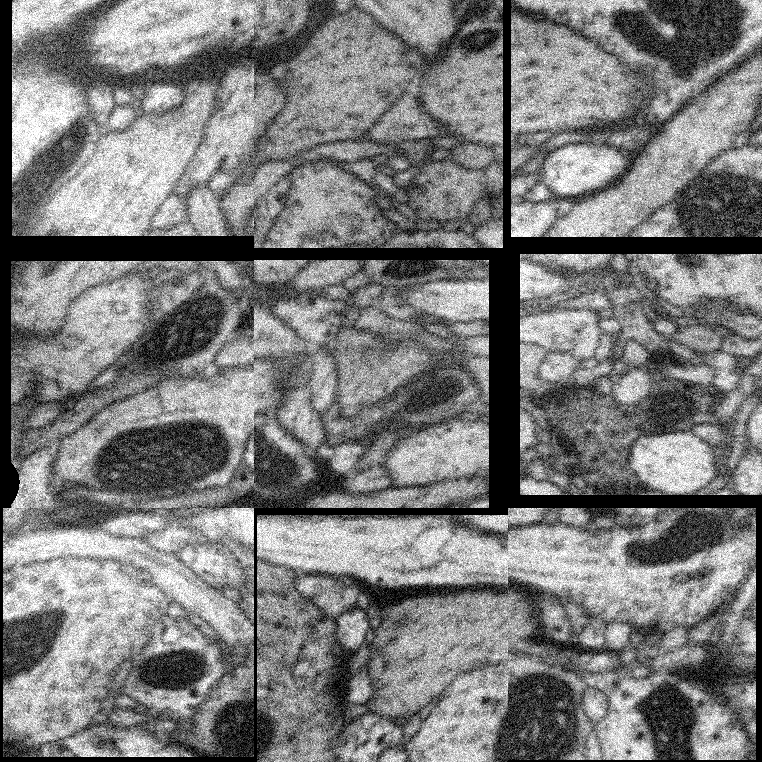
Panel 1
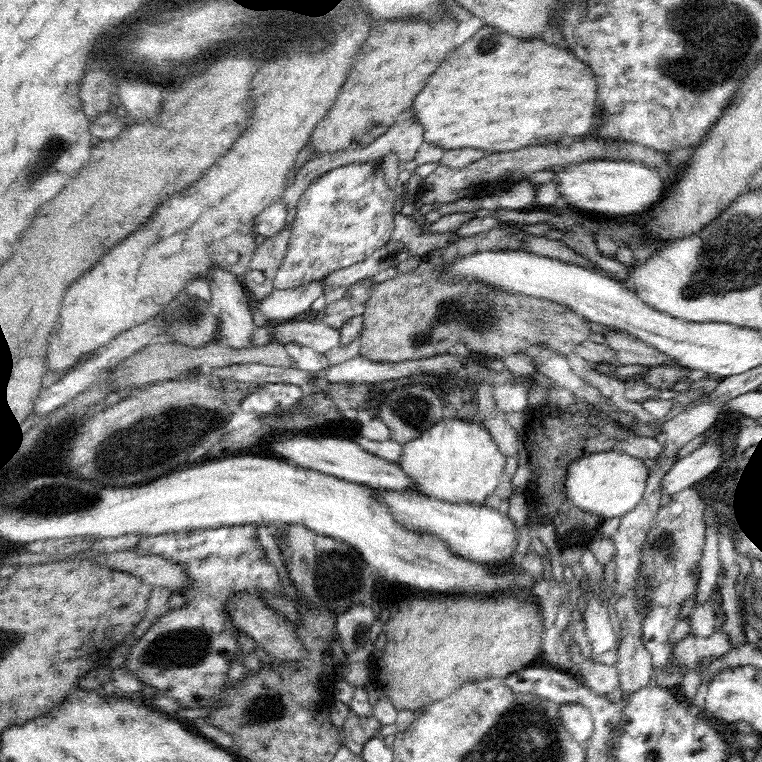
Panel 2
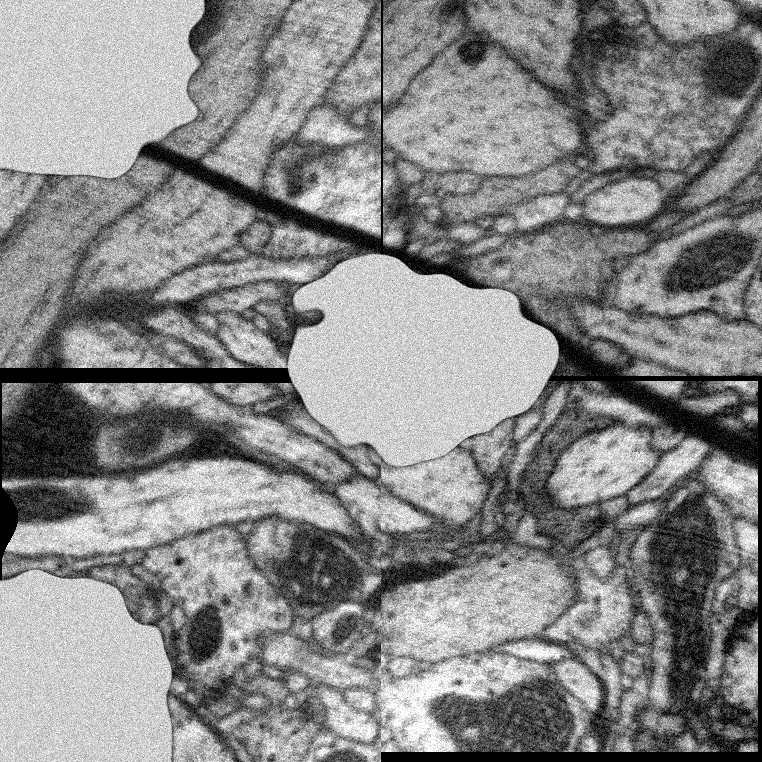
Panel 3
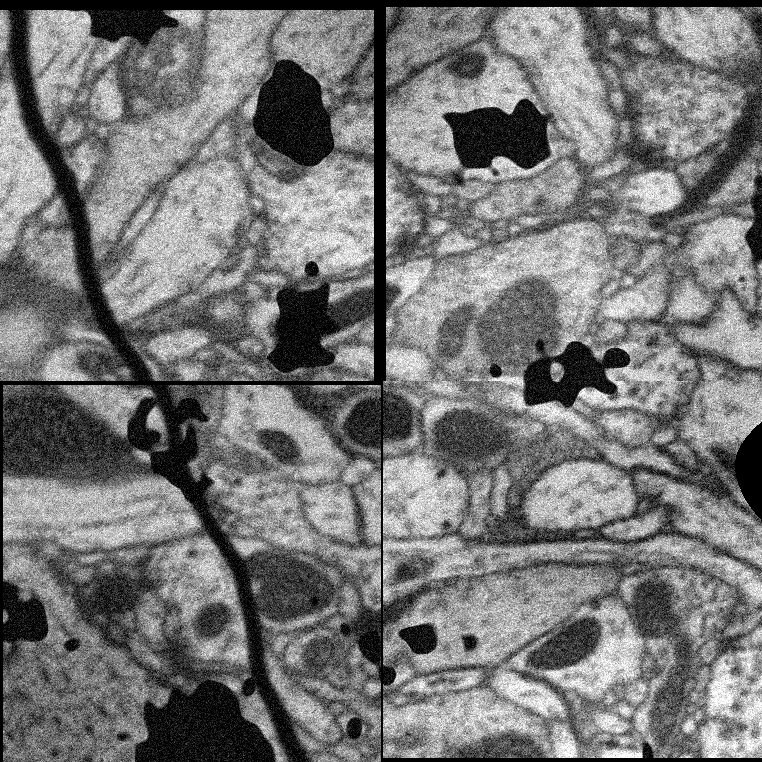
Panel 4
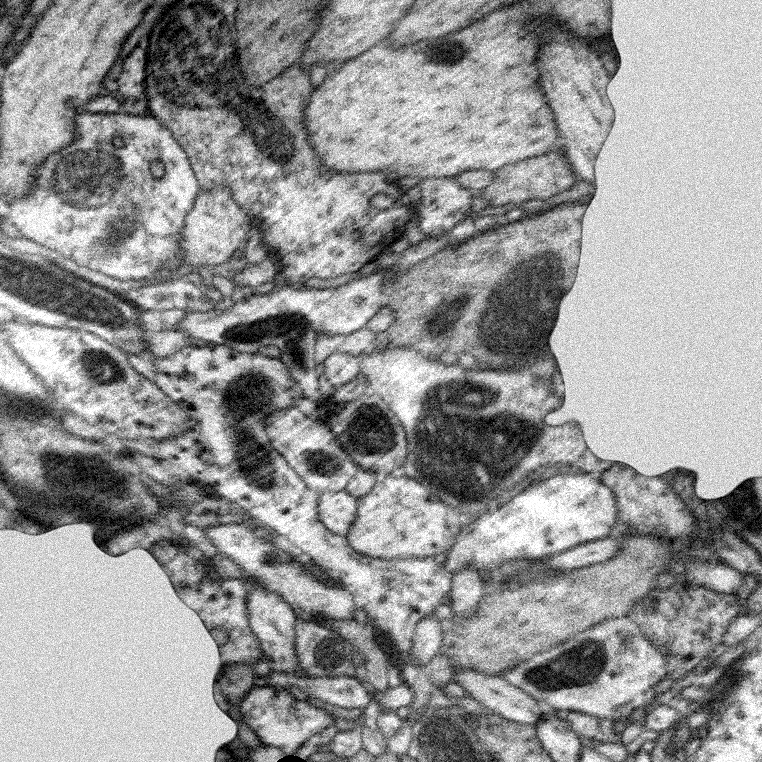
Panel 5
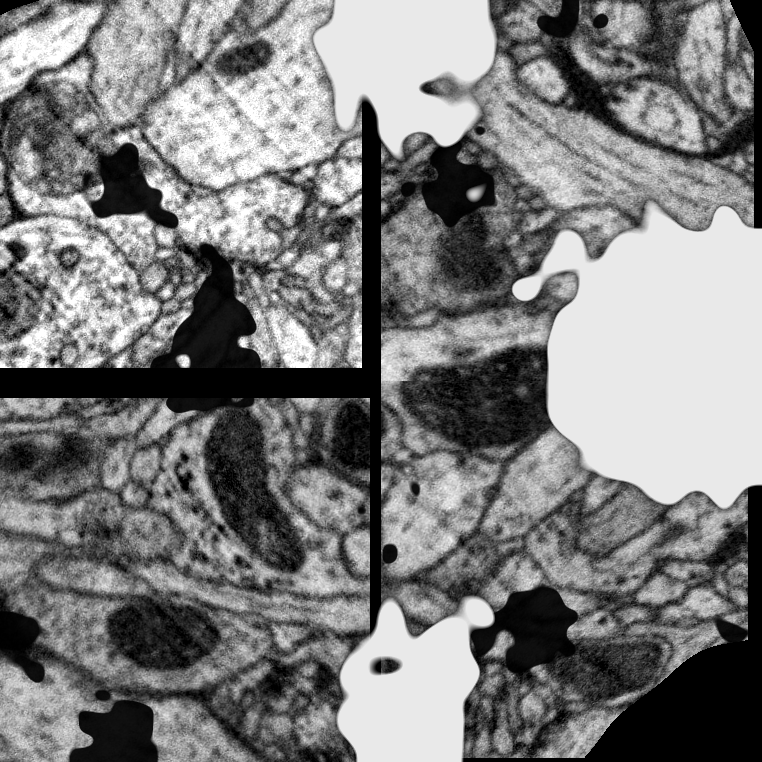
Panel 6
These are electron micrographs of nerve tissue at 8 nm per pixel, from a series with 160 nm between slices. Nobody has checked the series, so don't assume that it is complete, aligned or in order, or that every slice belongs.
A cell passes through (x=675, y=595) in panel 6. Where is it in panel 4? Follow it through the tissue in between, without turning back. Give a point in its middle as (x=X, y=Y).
(x=565, y=739)

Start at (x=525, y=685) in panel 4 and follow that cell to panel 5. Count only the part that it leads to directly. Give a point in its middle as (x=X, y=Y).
(x=492, y=692)

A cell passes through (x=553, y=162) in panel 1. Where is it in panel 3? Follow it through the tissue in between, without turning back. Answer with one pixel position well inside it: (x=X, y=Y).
(x=633, y=202)

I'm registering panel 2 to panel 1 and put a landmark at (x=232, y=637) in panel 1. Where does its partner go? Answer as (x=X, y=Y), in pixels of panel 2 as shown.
(x=237, y=621)

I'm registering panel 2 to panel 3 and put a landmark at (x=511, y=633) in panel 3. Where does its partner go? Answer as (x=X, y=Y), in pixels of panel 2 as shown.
(x=496, y=668)

